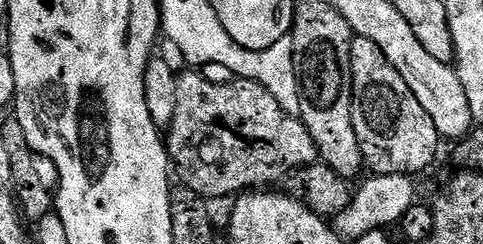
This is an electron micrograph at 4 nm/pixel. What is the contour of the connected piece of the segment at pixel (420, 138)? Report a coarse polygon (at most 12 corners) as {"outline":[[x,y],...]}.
{"outline":[[352,40],[352,124],[372,175],[415,176],[442,143],[402,73]]}

